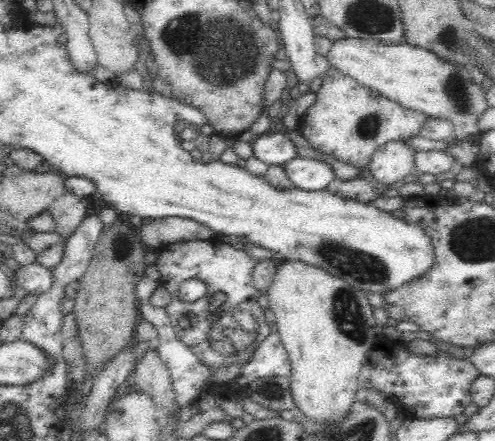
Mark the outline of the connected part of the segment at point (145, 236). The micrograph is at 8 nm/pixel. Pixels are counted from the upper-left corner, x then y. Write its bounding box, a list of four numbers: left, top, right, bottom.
[139,218,216,249]

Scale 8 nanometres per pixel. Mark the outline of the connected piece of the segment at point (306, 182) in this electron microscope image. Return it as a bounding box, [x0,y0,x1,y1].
[285,156,338,190]

